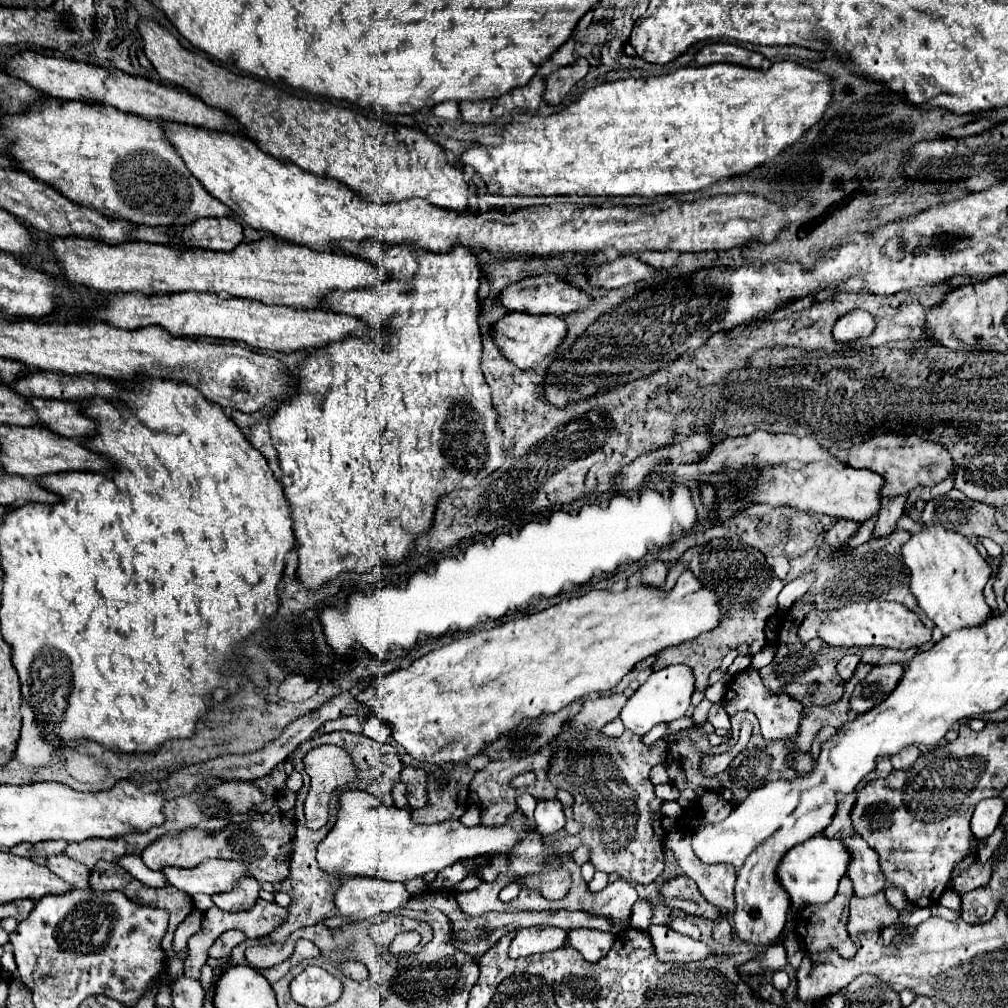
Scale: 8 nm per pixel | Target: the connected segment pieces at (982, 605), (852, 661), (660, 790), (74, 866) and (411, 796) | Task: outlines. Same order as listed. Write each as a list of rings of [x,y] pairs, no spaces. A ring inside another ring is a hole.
[[[928,525],[926,531],[912,535],[902,545],[902,557],[910,569],[910,591],[944,635],[950,635],[954,629],[982,627],[992,617],[984,597],[984,585],[992,569],[964,535],[946,531],[940,525]]]
[[[856,653],[844,655],[844,657],[838,661],[836,671],[838,671],[838,675],[840,675],[844,681],[848,681],[848,679],[852,677],[852,673],[854,673],[854,669],[856,669],[856,665],[858,665],[858,663],[860,663],[860,657],[858,657]]]
[[[671,783],[655,786],[654,792],[664,801],[677,801],[679,797],[677,787]]]
[[[64,855],[48,857],[46,867],[48,867],[52,873],[56,873],[58,877],[62,877],[66,883],[70,883],[70,885],[74,885],[74,887],[78,887],[78,889],[86,889],[86,887],[88,887],[90,871],[88,871],[84,865],[72,861],[72,859],[64,857]]]
[[[404,767],[402,769],[402,781],[408,787],[408,805],[410,809],[420,809],[428,803],[426,797],[426,771]]]

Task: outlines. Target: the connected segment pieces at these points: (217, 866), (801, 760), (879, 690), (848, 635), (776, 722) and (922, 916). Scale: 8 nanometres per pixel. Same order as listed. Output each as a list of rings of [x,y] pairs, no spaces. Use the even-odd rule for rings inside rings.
[[[212,859],[212,861],[204,861],[200,867],[194,869],[166,867],[164,873],[170,885],[178,887],[180,891],[186,891],[188,895],[196,895],[196,893],[216,895],[216,893],[232,891],[240,879],[248,877],[248,867],[246,863]]]
[[[808,753],[796,755],[794,759],[796,759],[796,773],[798,773],[798,775],[804,775],[804,771],[810,771],[810,769],[812,769],[814,759],[812,759]]]
[[[882,665],[882,667],[874,667],[854,689],[852,697],[850,697],[850,709],[854,713],[866,713],[870,711],[876,703],[880,703],[890,691],[892,687],[896,687],[896,679],[900,679],[900,675],[904,673],[902,665]]]
[[[868,601],[854,603],[834,611],[812,611],[806,615],[798,629],[798,639],[808,643],[810,639],[820,637],[834,647],[892,647],[892,649],[910,649],[922,647],[932,639],[932,629],[928,629],[920,617],[910,611],[906,605],[896,601]]]
[[[746,669],[740,675],[736,675],[730,683],[728,683],[728,691],[724,695],[724,709],[729,716],[734,716],[739,711],[752,711],[758,721],[760,721],[760,733],[764,739],[772,741],[772,739],[788,739],[794,737],[800,725],[800,713],[802,713],[802,705],[786,695],[774,695],[770,693],[760,677],[758,671],[754,669]]]
[[[914,907],[912,913],[908,915],[908,931],[916,929],[922,921],[926,921],[930,917],[930,909],[922,909],[922,907]]]

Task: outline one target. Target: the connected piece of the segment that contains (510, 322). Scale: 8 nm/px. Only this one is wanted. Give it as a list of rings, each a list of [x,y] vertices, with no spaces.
[[[508,313],[494,325],[494,341],[504,353],[506,359],[510,359],[520,369],[534,369],[544,361],[546,355],[550,355],[554,349],[560,347],[560,343],[566,339],[568,327],[562,317],[556,315],[530,315],[530,313]]]

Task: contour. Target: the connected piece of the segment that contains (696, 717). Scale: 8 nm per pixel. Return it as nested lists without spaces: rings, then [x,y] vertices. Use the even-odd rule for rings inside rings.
[[[702,701],[698,707],[694,707],[694,715],[692,715],[692,721],[696,723],[696,725],[700,725],[700,723],[704,723],[706,721],[706,717],[708,717],[708,709],[712,707],[712,703],[710,701]]]

